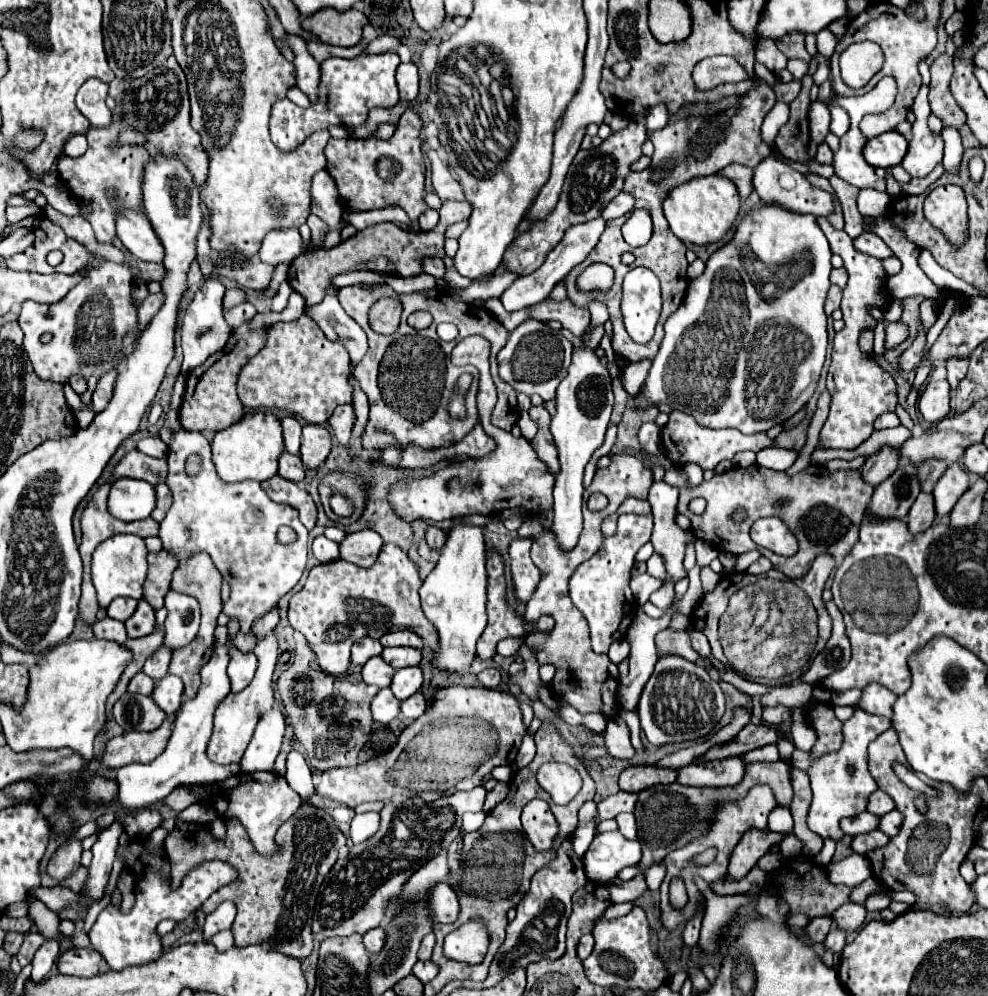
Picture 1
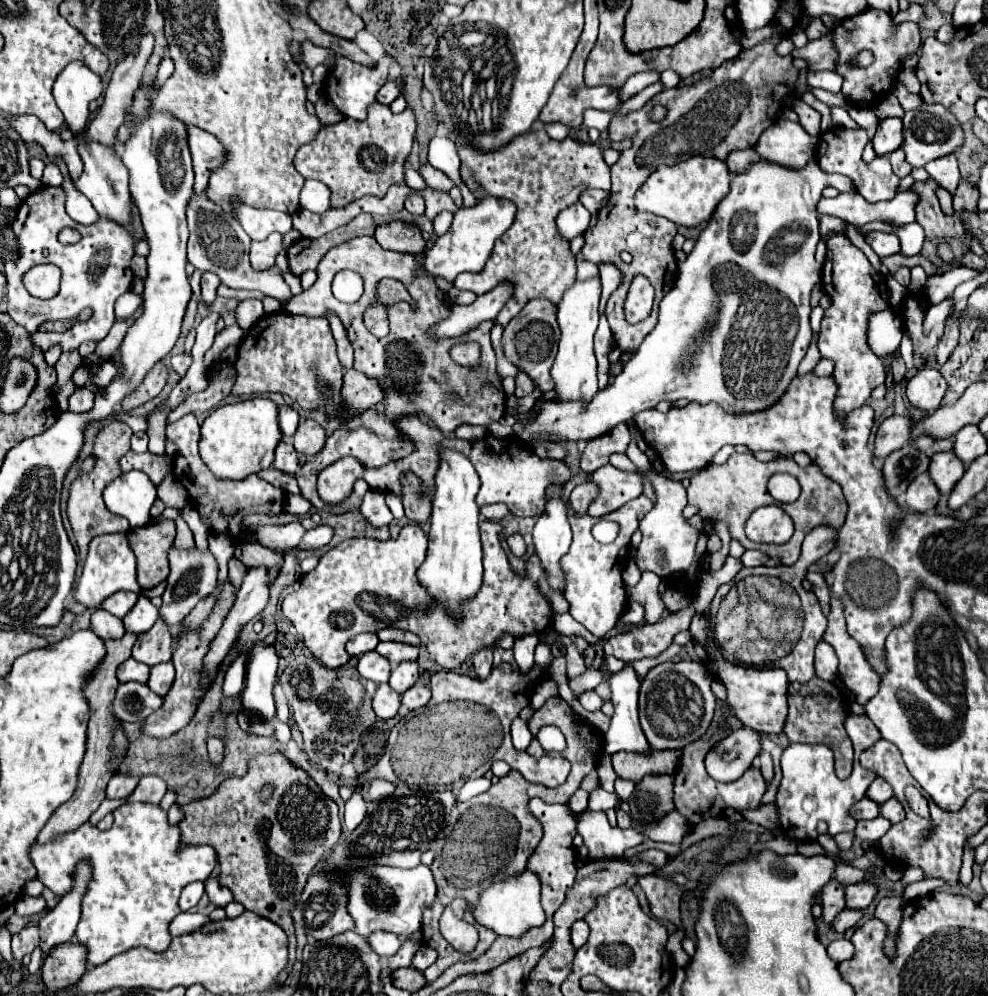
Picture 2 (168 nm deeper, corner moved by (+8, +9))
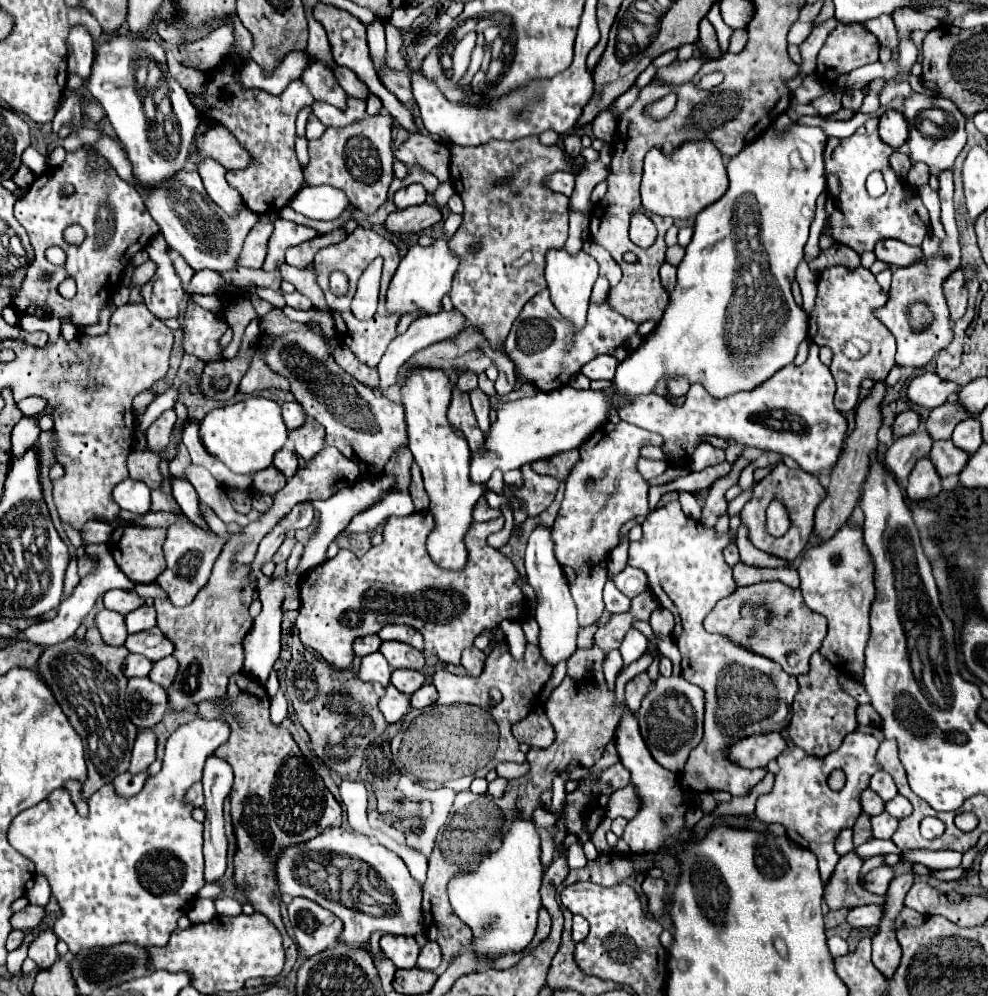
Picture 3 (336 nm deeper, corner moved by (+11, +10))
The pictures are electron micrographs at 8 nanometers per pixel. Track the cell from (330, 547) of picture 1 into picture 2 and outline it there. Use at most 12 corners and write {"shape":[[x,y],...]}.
{"shape":[[299,522],[259,526],[257,542],[289,550],[307,530]]}

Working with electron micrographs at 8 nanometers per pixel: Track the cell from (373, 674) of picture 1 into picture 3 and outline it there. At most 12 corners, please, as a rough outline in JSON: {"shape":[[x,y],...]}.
{"shape":[[380,651],[362,659],[360,679],[390,685],[388,661]]}

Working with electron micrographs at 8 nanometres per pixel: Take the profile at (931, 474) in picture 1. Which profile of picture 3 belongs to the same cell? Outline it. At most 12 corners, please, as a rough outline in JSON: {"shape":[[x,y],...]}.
{"shape":[[954,393],[926,423],[932,439],[950,439],[968,417]]}

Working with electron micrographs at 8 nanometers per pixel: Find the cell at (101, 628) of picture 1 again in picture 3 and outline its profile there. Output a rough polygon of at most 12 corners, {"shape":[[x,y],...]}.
{"shape":[[104,609],[96,627],[108,645],[124,645],[124,617]]}

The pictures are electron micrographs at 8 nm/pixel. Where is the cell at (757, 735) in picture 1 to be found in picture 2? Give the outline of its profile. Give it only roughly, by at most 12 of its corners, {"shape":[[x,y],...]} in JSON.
{"shape":[[683,750],[617,752],[619,778],[637,784],[647,774],[673,774]]}

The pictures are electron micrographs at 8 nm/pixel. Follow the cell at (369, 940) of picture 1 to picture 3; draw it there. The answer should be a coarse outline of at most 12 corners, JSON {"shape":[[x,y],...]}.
{"shape":[[384,935],[382,951],[398,969],[416,967],[414,937]]}

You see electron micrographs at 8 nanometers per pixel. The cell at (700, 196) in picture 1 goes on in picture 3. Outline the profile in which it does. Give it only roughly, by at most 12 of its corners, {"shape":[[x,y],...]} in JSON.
{"shape":[[708,139],[644,157],[642,205],[674,219],[718,201],[728,177]]}

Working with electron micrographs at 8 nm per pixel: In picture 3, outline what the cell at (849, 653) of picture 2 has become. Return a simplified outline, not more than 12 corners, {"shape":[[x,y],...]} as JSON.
{"shape":[[862,527],[806,549],[806,607],[820,653],[862,675],[874,567]]}

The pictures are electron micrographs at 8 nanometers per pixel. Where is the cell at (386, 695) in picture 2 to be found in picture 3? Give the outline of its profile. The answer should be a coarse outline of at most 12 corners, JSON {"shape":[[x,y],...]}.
{"shape":[[394,685],[380,699],[388,723],[398,723],[410,709],[410,695]]}

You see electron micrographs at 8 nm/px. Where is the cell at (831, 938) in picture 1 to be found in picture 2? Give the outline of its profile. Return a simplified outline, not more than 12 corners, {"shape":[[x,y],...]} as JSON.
{"shape":[[843,910],[831,922],[835,932],[845,932],[861,920],[861,910]]}

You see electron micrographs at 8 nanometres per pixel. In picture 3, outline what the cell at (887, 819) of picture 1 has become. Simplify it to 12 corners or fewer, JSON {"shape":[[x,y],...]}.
{"shape":[[896,795],[886,803],[886,811],[896,819],[912,815],[906,797]]}

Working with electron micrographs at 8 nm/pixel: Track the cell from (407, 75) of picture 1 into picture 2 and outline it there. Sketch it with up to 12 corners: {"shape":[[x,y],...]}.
{"shape":[[389,80],[379,90],[377,102],[391,104],[403,92],[403,84]]}

